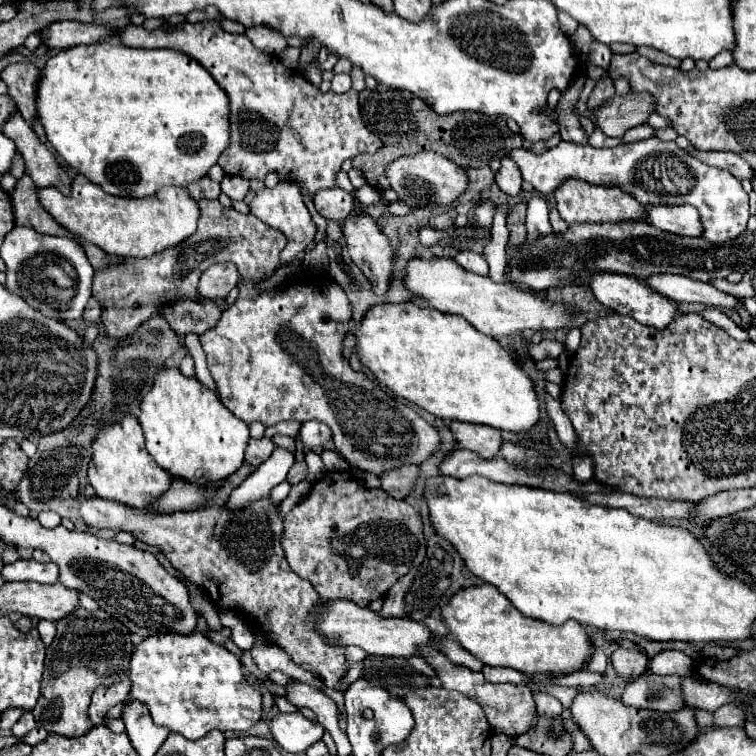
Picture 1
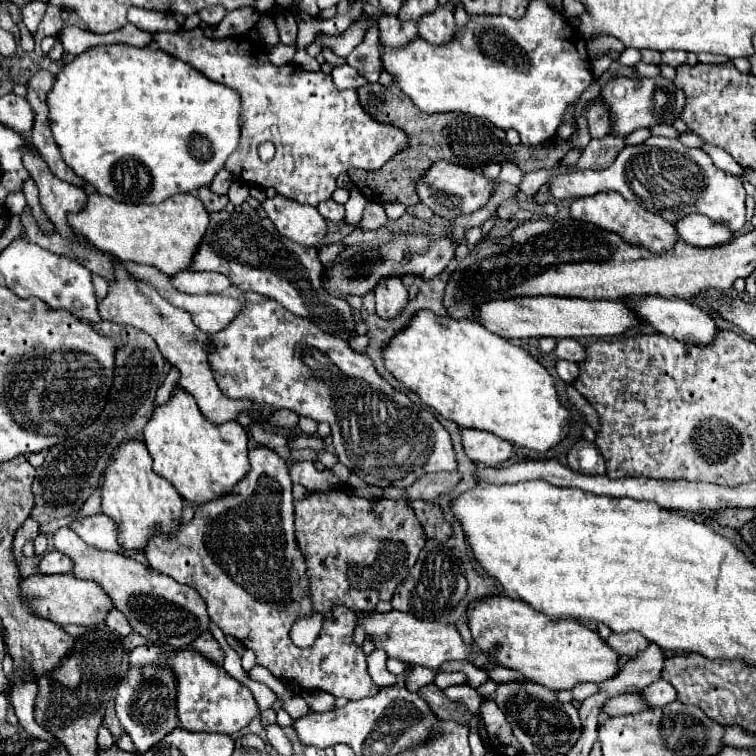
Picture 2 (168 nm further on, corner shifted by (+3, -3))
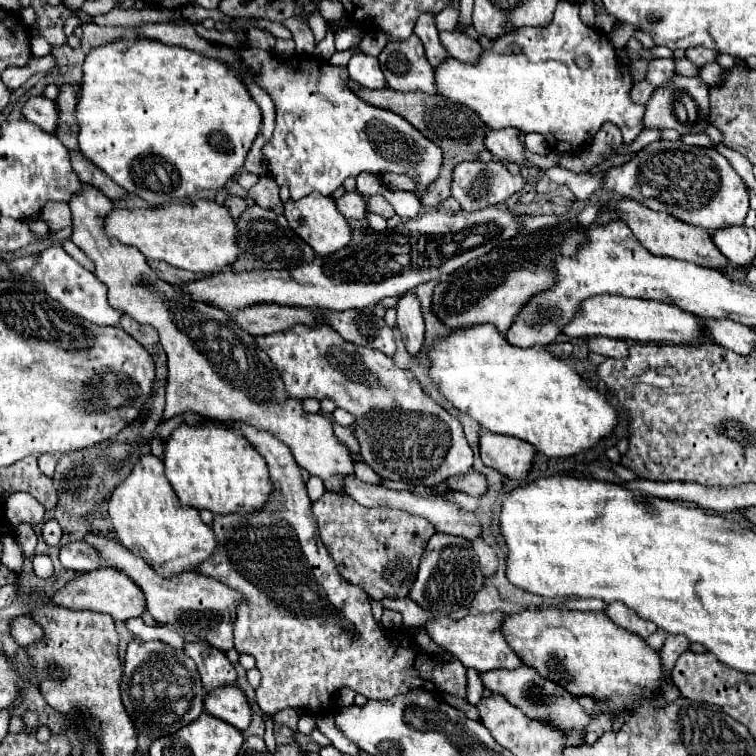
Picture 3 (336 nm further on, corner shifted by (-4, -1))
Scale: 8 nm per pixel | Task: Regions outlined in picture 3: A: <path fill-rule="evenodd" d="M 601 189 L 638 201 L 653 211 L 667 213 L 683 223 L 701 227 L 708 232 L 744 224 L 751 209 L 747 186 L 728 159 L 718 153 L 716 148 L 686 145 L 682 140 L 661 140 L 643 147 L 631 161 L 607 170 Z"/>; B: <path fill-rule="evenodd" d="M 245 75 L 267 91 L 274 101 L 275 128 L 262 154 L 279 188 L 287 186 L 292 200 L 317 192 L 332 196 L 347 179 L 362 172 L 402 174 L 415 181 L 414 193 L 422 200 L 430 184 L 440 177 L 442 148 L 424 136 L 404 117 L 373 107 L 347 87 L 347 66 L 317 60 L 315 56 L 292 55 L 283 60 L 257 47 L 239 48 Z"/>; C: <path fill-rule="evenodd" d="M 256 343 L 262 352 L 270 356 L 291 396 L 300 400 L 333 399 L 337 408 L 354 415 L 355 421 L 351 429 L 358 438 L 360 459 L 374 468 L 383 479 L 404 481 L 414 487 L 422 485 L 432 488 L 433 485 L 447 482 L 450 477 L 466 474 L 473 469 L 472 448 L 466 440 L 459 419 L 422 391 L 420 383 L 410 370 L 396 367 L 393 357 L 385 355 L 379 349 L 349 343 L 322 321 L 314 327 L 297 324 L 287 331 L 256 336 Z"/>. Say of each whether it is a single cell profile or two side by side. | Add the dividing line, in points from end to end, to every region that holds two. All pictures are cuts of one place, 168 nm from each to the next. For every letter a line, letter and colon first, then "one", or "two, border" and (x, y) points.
A: one
B: one
C: one

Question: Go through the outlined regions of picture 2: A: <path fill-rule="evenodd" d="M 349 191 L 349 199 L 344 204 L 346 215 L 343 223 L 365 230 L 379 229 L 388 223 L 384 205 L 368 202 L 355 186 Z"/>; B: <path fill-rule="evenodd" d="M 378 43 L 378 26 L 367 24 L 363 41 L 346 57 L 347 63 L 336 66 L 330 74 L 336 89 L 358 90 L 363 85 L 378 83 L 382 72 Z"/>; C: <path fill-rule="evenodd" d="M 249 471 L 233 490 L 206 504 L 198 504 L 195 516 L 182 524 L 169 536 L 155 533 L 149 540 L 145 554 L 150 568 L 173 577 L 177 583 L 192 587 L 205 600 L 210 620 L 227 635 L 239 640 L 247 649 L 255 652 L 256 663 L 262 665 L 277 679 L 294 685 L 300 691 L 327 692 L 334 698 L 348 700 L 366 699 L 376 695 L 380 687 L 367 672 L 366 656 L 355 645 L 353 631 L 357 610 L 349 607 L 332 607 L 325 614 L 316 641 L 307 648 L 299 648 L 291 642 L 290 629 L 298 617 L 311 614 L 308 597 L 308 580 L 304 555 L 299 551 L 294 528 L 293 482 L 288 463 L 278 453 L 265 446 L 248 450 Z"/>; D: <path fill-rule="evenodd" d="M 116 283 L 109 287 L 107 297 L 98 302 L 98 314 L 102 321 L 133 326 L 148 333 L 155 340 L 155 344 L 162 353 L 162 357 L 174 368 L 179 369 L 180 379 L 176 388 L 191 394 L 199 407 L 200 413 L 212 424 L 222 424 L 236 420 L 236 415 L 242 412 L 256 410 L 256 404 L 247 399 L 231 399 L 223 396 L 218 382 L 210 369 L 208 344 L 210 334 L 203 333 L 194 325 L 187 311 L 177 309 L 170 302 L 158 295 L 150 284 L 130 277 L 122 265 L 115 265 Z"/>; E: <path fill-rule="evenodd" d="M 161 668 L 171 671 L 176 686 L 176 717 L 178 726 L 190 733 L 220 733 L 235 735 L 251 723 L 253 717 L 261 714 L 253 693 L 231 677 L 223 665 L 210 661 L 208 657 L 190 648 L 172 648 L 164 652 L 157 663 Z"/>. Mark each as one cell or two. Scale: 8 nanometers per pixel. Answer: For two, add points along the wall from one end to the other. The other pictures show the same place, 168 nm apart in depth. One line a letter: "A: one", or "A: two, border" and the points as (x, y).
A: two, border (368, 202), (358, 220), (358, 226)
B: two, border (346, 64), (352, 66), (368, 83)
C: one
D: one
E: one

